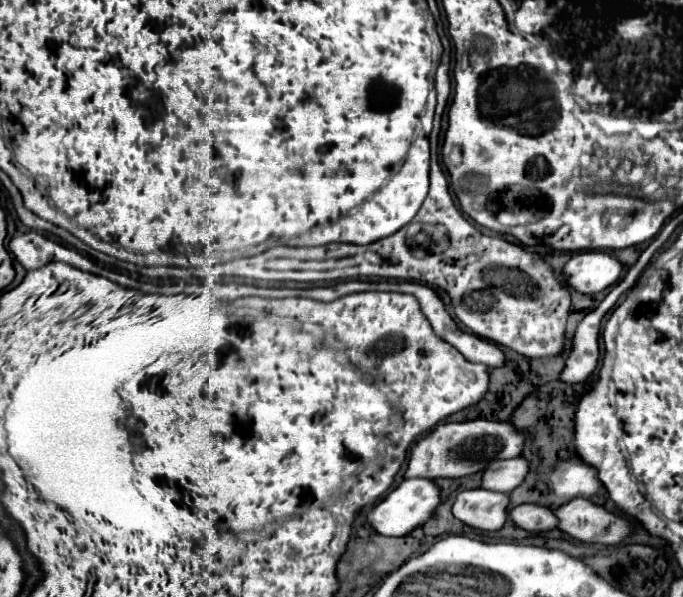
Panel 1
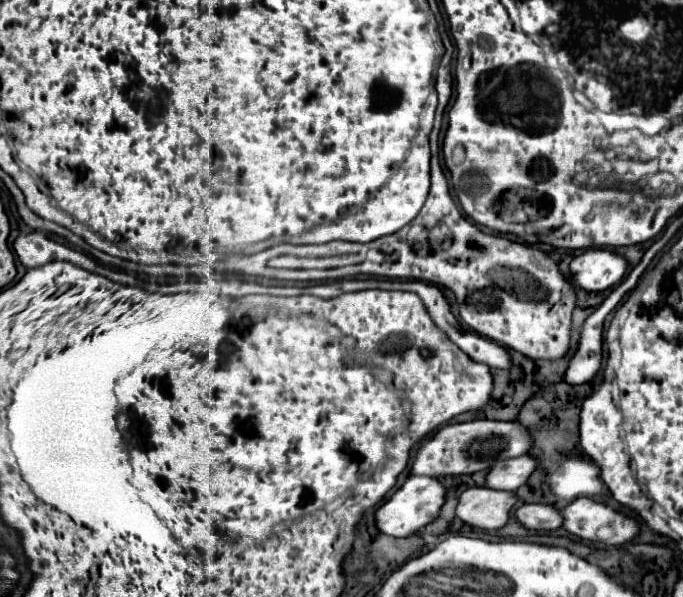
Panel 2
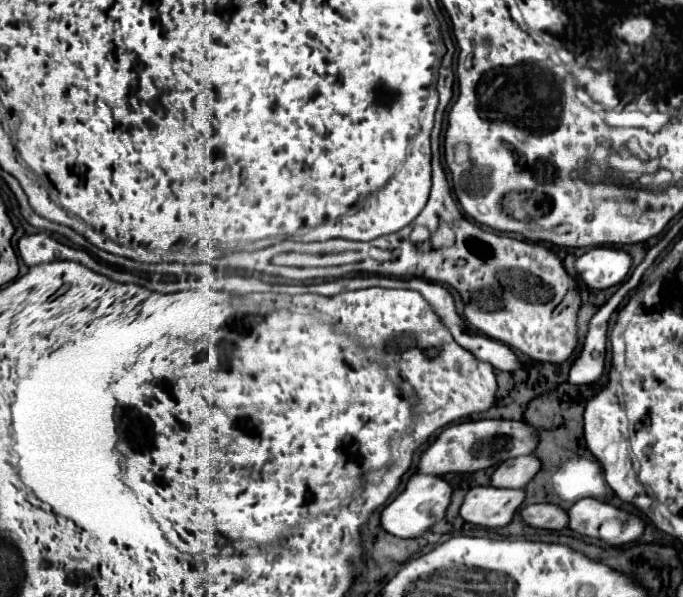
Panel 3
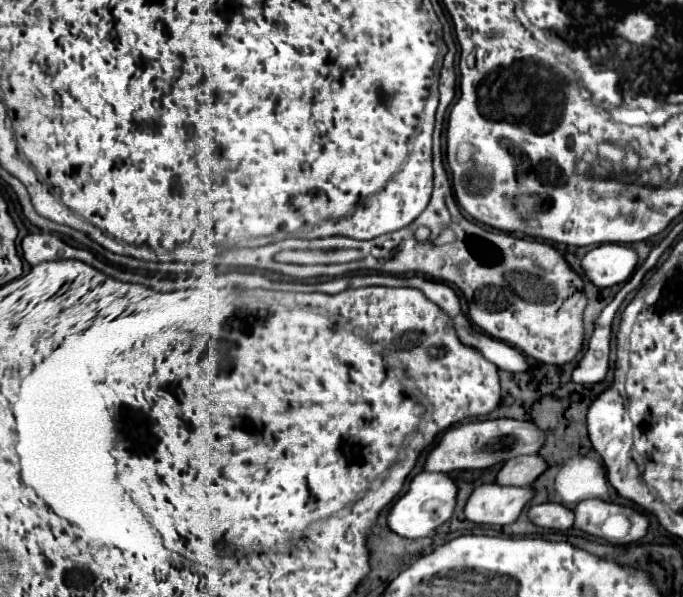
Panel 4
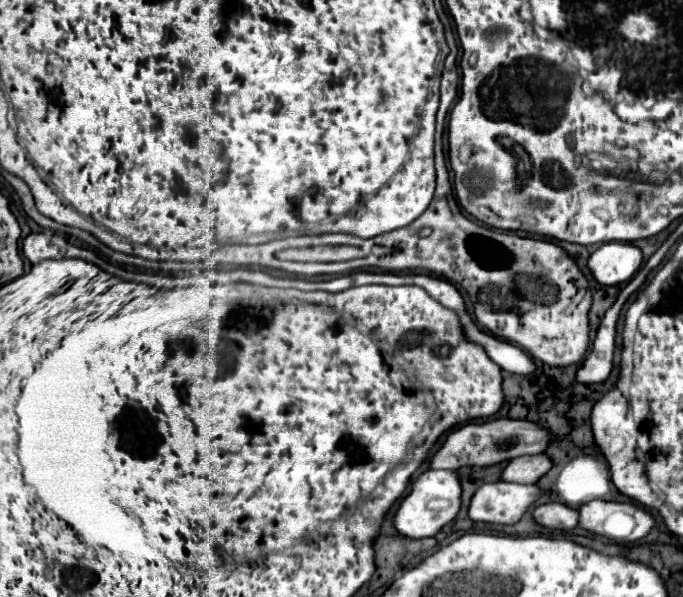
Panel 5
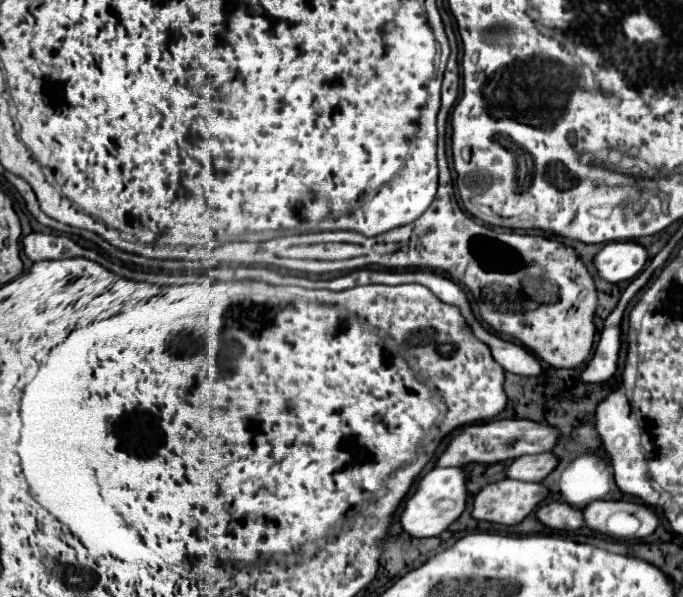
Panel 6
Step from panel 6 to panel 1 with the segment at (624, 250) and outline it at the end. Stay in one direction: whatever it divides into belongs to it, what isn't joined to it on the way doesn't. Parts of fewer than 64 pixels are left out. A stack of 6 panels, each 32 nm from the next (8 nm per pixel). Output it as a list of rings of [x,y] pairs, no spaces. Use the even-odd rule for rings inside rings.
[[[582,252],[570,258],[564,266],[564,282],[582,292],[594,294],[616,284],[624,274],[624,264],[608,252]]]

